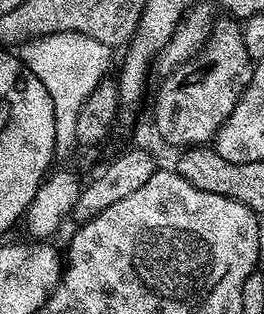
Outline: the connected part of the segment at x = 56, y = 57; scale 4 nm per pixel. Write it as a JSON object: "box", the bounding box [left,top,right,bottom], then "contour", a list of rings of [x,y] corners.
{"box":[19,30,111,159],"contour":[[[67,30],[59,34],[45,34],[41,38],[33,38],[19,47],[19,57],[23,65],[47,88],[47,96],[51,96],[51,108],[55,108],[55,155],[58,159],[65,158],[73,149],[78,149],[79,143],[75,136],[75,124],[79,120],[79,108],[83,108],[83,100],[96,88],[101,81],[105,70],[109,66],[111,47],[99,44],[99,40],[91,40],[91,36],[83,36],[74,30]]]}

